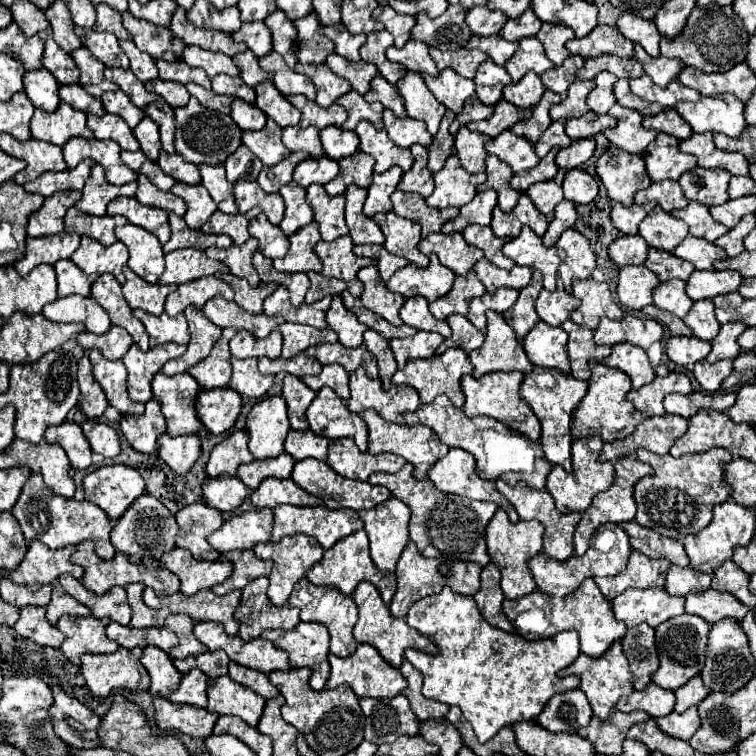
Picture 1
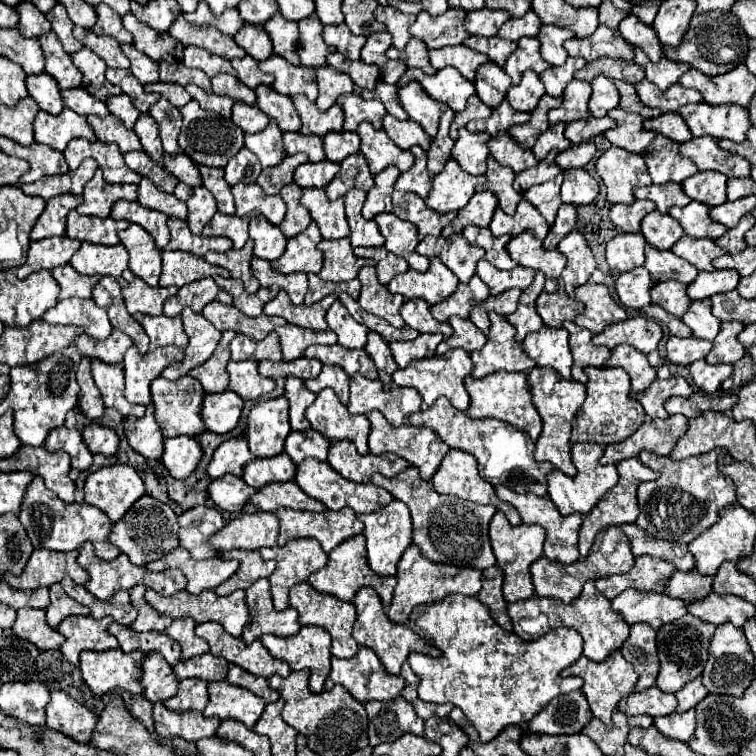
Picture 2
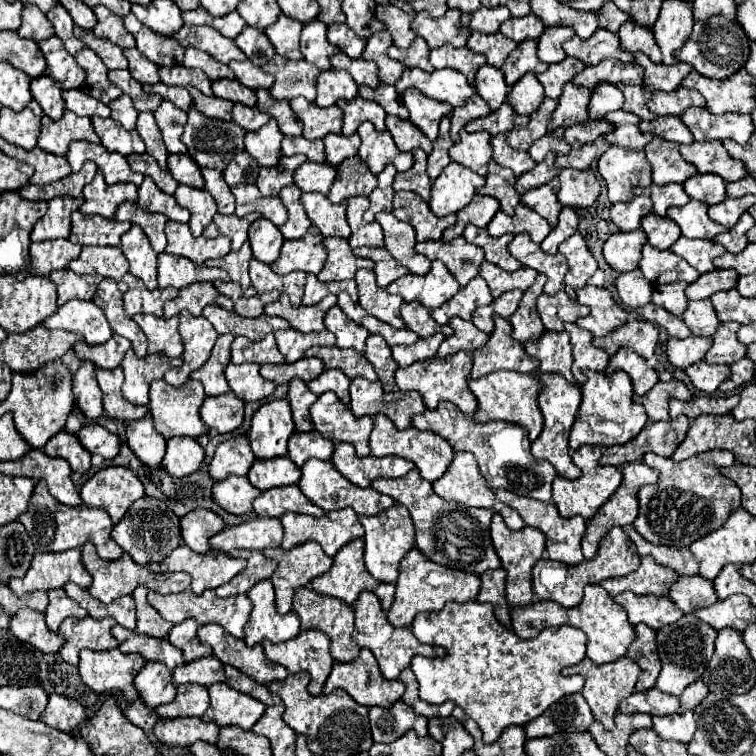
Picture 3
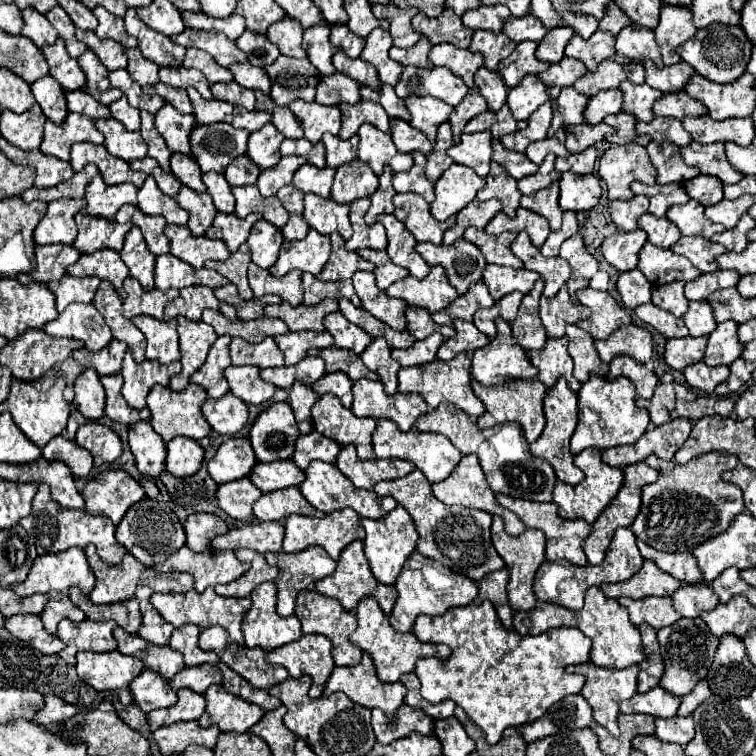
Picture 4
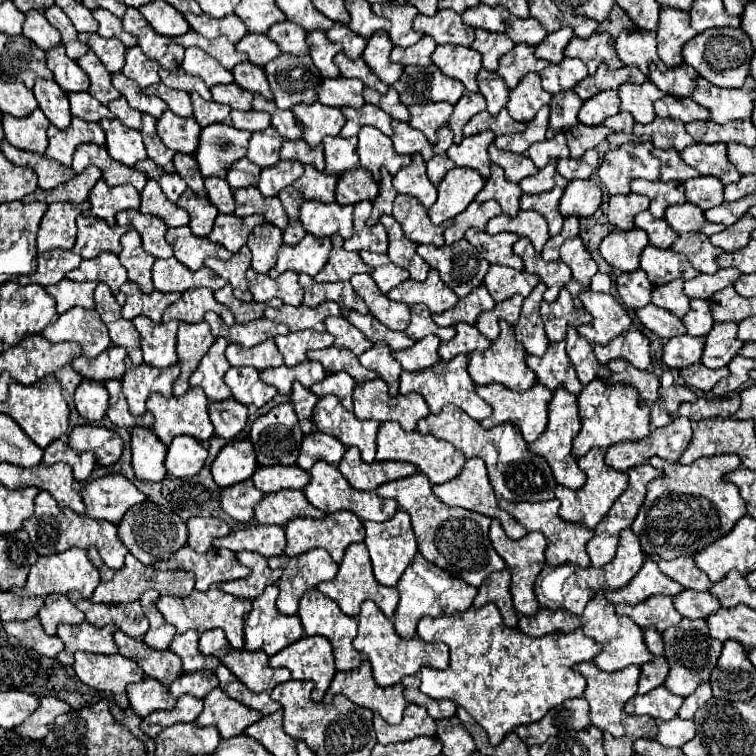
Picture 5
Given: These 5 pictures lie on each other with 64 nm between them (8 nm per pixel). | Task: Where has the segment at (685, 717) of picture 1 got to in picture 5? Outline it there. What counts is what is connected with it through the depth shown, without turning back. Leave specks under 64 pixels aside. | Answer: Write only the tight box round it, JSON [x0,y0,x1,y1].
[656,718,694,746]

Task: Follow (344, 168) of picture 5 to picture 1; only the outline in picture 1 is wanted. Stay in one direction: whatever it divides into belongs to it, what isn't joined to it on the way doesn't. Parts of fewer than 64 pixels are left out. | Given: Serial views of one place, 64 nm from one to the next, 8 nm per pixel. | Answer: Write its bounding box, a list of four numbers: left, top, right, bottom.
[320,128,360,160]

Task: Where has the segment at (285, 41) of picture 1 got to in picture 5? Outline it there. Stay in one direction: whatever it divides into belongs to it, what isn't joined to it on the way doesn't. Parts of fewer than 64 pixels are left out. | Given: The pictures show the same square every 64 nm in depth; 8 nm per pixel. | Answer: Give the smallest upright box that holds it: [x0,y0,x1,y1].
[268,22,310,56]

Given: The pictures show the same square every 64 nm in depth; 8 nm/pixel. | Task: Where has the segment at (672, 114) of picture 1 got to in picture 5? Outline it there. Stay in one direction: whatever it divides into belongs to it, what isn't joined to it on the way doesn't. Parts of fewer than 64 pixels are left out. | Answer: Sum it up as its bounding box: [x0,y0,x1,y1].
[634,116,696,152]

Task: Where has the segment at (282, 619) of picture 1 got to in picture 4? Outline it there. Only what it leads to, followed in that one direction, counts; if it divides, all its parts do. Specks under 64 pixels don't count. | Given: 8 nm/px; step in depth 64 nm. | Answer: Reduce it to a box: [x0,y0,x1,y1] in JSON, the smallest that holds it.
[242,582,302,652]

